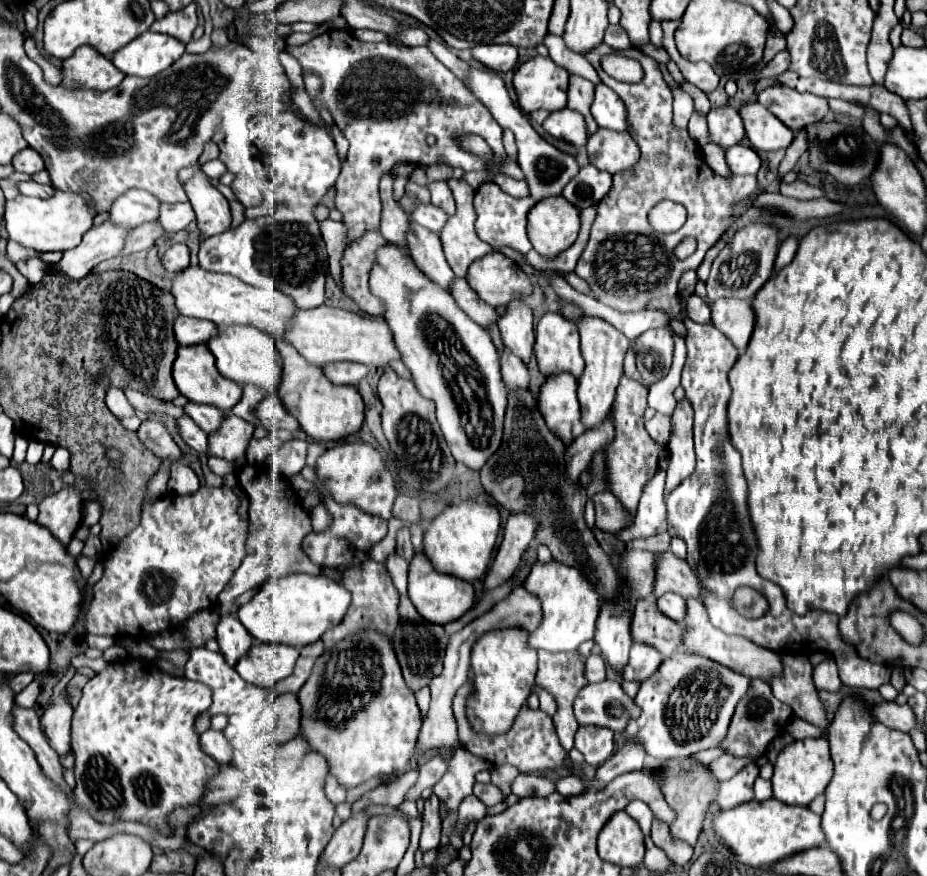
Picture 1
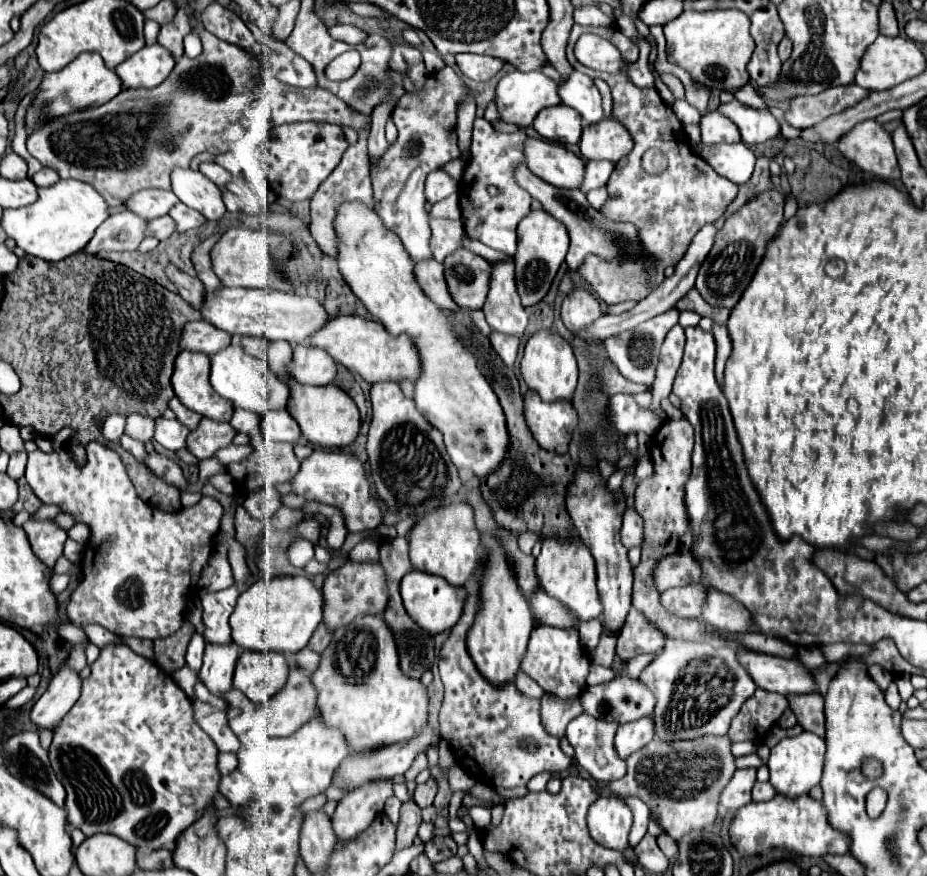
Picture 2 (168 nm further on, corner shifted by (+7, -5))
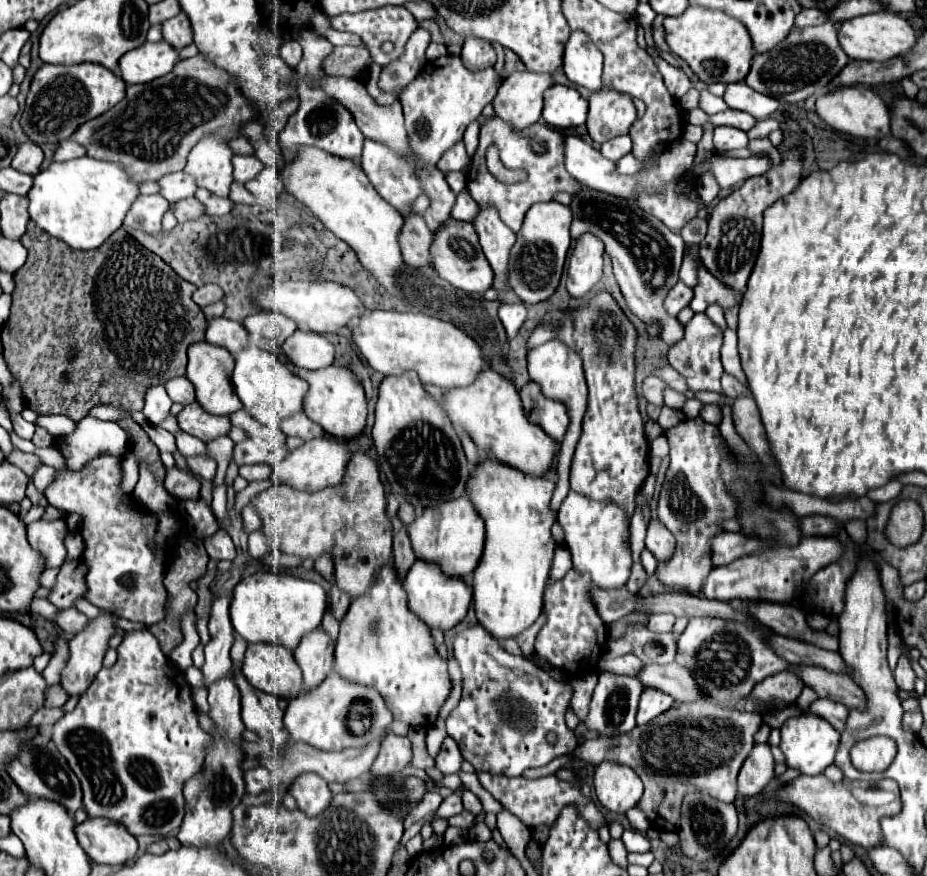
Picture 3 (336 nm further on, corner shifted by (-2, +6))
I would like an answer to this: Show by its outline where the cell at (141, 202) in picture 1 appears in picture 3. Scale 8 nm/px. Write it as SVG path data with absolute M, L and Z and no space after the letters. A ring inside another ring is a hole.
M174 172L174 174L168 174L160 180L160 194L168 200L168 202L178 202L178 200L184 200L188 196L194 196L194 192L198 190L196 186L196 180L186 174L186 172Z

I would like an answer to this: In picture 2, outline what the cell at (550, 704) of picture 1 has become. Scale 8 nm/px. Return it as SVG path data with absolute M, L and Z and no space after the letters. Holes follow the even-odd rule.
M543 695L541 699L541 723L547 733L555 737L563 737L567 723L581 713L581 705L575 701L573 705L565 705L565 701L557 701L557 697Z

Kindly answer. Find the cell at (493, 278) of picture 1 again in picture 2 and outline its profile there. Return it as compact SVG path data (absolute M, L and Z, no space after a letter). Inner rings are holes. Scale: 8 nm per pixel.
M459 249L457 253L453 253L453 257L445 261L445 277L449 279L449 291L453 301L457 301L457 305L465 309L481 309L489 291L491 271L493 271L493 265L489 261L485 261L475 253L469 253L467 249Z

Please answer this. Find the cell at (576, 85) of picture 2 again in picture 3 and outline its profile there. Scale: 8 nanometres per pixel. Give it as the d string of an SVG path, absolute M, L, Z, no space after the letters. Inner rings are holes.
M582 30L570 32L564 50L564 72L570 82L586 86L590 92L602 88L602 52Z

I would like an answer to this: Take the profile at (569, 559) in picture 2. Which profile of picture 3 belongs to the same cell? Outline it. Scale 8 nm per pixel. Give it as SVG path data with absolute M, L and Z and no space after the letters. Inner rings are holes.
M570 490L558 510L558 522L566 532L566 546L572 552L574 568L590 572L598 588L618 588L626 584L632 566L630 520L626 510L614 506L614 502L596 502Z

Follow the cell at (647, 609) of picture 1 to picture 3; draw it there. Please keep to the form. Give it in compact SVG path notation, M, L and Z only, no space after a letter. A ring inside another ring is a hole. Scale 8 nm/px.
M690 418L666 432L670 444L670 468L660 492L658 518L676 536L678 552L670 562L660 562L656 576L662 584L698 594L706 576L714 568L710 540L724 532L720 522L736 516L736 502L728 494L720 476L720 462L730 454L722 442L720 430L702 418Z

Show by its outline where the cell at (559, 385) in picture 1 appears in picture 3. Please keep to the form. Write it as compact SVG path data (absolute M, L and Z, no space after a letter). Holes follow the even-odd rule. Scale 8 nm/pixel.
M536 382L524 384L520 388L520 398L522 398L526 418L530 418L530 422L542 426L542 430L546 430L546 434L550 434L554 440L562 442L562 436L570 422L566 406L562 402L544 398L540 392L540 386Z

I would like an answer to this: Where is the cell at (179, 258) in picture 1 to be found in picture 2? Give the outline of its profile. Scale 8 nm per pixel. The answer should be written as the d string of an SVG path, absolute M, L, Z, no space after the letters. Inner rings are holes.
M173 263L165 265L165 275L167 275L167 279L177 287L177 293L179 293L189 305L193 305L195 309L201 307L201 301L203 301L203 297L205 297L205 287L203 287L203 283L201 283L197 277L191 277L191 275L183 273L183 271L181 271L177 265L173 265Z

